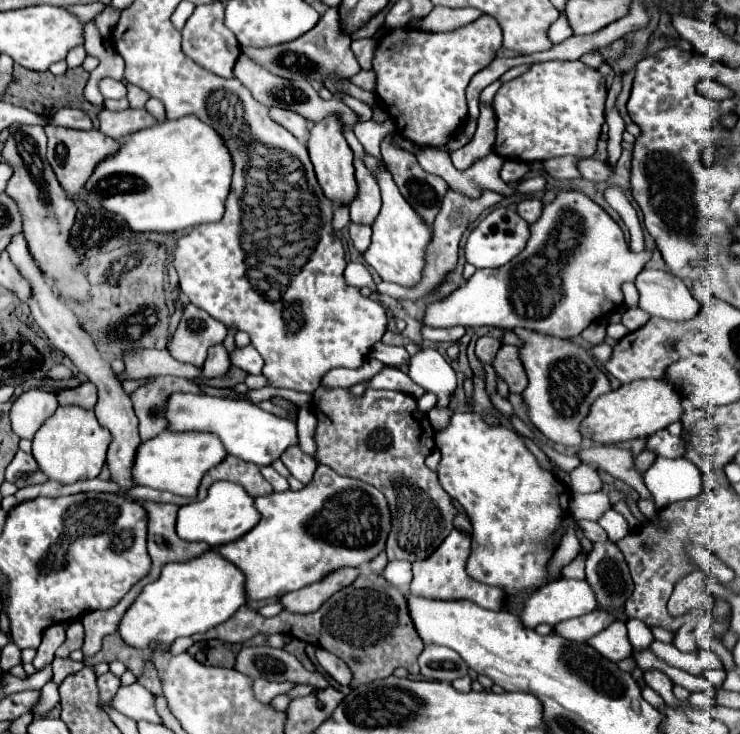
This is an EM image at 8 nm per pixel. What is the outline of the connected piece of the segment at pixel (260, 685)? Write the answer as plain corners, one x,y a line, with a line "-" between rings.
254,679
254,681
252,681
254,697
256,697
260,703
270,703
272,697
286,693
286,691
290,691
292,687
294,687
294,685
288,685
288,683
272,683
272,681
264,681
264,679

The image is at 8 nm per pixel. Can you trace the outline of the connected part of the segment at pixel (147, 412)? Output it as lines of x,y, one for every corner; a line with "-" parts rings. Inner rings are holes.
150,377
144,385
140,385
132,395
134,411
140,419
140,439
152,439
164,431
164,401
168,393
198,393
198,385
180,377

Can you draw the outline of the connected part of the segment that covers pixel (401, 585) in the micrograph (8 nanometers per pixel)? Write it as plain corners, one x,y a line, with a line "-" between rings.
388,561
388,565
382,571
382,577
392,583
394,587
406,591
410,581
412,581
412,567
408,561

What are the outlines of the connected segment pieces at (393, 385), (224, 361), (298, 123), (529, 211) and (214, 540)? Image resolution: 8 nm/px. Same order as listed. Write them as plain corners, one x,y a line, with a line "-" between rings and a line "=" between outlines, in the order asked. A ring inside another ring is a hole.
386,366
372,379
366,381
366,383
356,383
350,387
350,393
354,397
362,395
368,388
373,389
389,389
395,391
402,391
408,393
414,398
420,398
426,390
416,385
404,372
400,369
=
216,345
210,349
208,353
208,359
202,367
202,377
204,379
214,379
214,377
224,377
230,369
230,357
228,353
224,351
222,345
=
270,109
270,117
276,123
280,123
284,129
288,129
302,143
306,141
306,137
308,137
308,121
306,119
302,119
300,115
294,115
290,111
284,111
284,109
=
526,197
518,203
518,215
528,223
534,223
540,217
540,209
542,209
542,201
538,201
538,199
=
216,481
210,485
206,499
182,505
178,509
176,533
184,541
204,541
208,545
222,545
248,533
248,529
252,529
256,521
258,513
254,509
254,499
238,483

